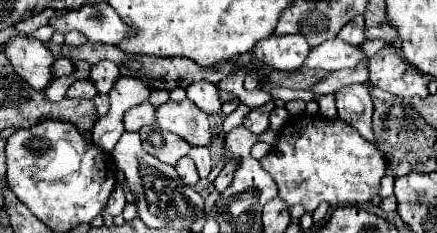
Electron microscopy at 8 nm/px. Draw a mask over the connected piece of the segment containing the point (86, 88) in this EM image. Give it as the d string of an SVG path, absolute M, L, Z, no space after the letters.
M89 80L87 82L75 82L67 90L67 98L93 98L95 94L97 94L97 90Z

